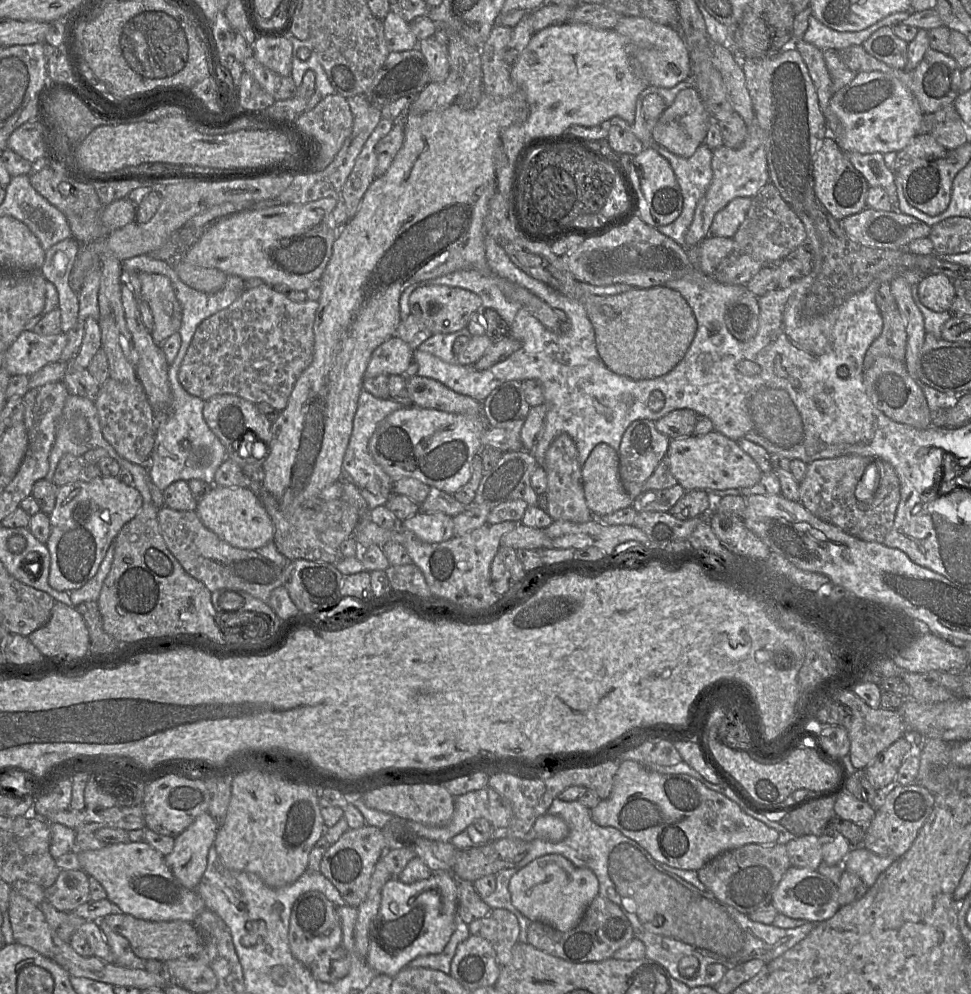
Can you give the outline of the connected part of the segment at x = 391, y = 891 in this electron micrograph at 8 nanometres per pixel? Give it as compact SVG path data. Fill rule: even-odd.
M433 872L428 879L411 884L391 877L382 887L380 907L369 928L368 965L378 974L393 978L415 958L441 953L455 931L457 898L458 880L452 872Z

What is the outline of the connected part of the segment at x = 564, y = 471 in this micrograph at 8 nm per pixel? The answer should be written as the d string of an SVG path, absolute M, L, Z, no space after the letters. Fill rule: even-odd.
M562 433L551 442L541 466L547 477L546 512L553 521L561 520L574 523L589 521L593 515L584 496L582 466L578 461L576 445L568 434Z

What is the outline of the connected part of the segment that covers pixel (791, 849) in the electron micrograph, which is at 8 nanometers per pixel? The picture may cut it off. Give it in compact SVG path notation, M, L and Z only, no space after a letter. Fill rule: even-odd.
M801 836L786 844L791 866L817 870L822 862L822 839L817 836Z

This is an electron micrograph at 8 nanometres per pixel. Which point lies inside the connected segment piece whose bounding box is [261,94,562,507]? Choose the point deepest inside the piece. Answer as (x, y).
(424, 218)

